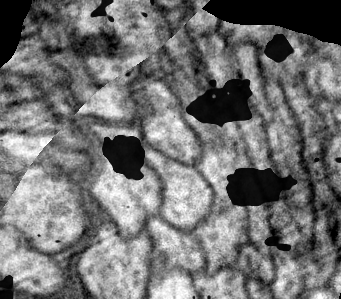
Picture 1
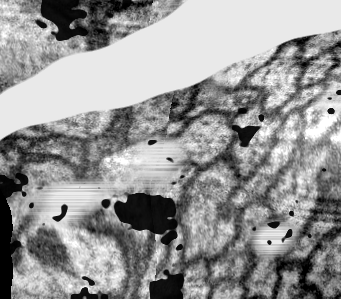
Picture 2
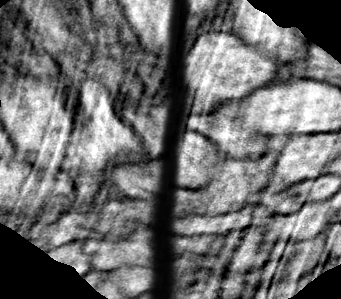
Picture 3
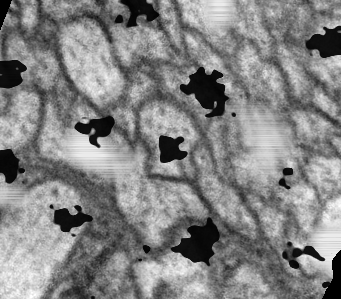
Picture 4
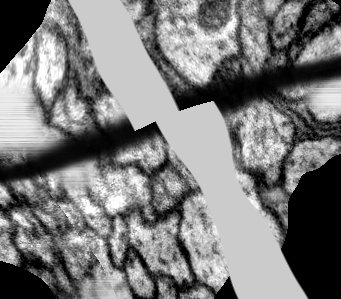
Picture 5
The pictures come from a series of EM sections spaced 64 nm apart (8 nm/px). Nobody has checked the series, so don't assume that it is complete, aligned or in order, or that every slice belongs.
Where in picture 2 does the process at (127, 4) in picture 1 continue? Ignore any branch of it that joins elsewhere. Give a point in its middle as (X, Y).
(61, 273)

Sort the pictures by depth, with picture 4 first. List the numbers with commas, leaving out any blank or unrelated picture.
4, 2, 5, 3, 1

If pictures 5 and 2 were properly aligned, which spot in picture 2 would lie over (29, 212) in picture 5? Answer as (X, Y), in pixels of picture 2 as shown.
(302, 234)

